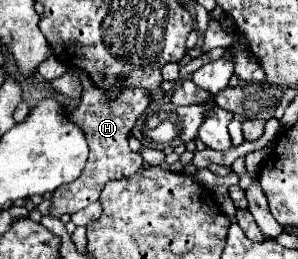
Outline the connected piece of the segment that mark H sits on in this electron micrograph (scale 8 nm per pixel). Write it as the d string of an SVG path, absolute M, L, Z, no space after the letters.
M69 68L69 70L79 76L81 86L83 86L81 104L77 110L71 112L71 120L85 130L91 152L89 152L89 160L81 172L81 178L77 178L77 184L63 184L61 188L57 188L57 192L53 192L51 216L73 214L73 212L97 202L103 186L109 180L127 178L141 168L143 156L135 154L129 148L127 140L129 140L129 132L131 132L135 120L151 104L151 94L145 88L123 88L123 90L117 90L113 100L109 100L107 92L103 88L95 86L93 80L89 76L85 76L85 72L81 72L79 68Z

